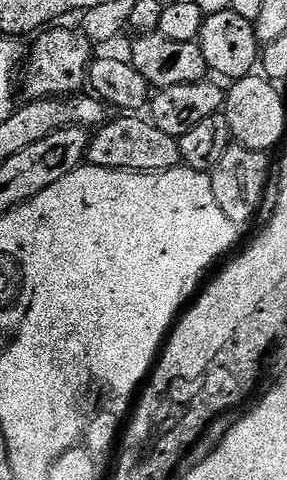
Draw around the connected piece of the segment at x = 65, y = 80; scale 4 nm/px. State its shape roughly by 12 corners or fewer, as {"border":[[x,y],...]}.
{"border":[[56,25],[27,52],[24,99],[85,90],[94,44]]}

